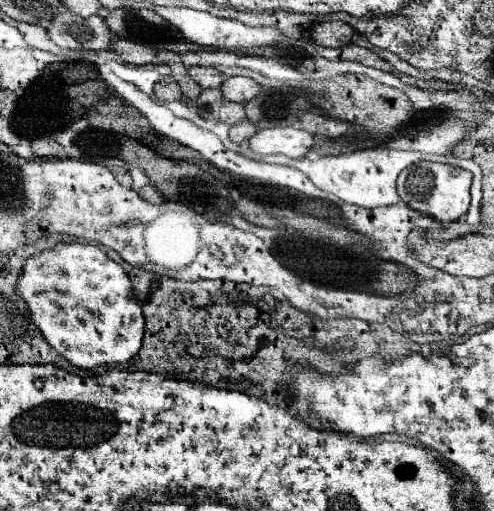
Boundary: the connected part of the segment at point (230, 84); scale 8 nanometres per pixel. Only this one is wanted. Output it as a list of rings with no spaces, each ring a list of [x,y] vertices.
[[[226,77],[220,89],[228,101],[248,103],[252,97],[256,97],[256,93],[260,93],[262,87],[250,77]]]

